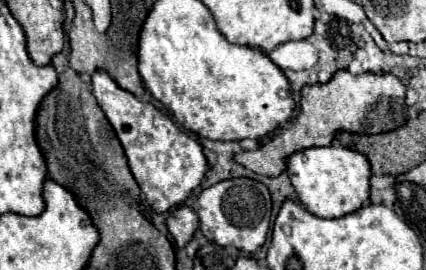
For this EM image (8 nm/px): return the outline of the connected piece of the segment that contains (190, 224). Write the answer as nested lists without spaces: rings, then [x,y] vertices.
[[[180,205],[170,213],[166,225],[176,245],[182,249],[194,237],[200,223],[198,223],[198,215],[188,205]]]

